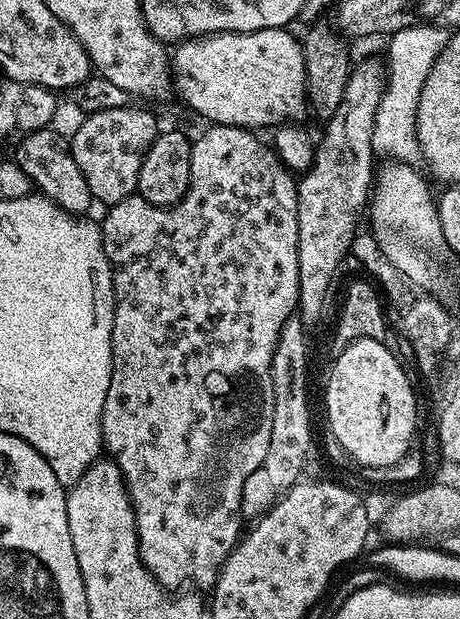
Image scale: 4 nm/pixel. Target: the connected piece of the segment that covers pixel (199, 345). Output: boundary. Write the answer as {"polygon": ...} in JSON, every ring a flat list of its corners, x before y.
{"polygon":[[210,124,205,127,199,138,193,139,190,151,192,152,192,176,190,177,190,191,185,198,176,206,169,208,165,206,153,206,147,198,131,196,113,203,106,214,106,219,101,219,102,243,106,249,106,258,110,262,110,269,114,271,114,328,112,330,112,346,114,348,114,367,110,377,108,396,104,400,102,409,102,446,109,457,118,465,122,477,126,479,126,490,130,493,130,502,134,505,134,519,138,524,138,551,142,554,142,563,150,569,151,574,163,576,162,574,191,574,198,586,213,587,218,580,218,573,226,563,226,557,234,551,238,539,243,533,244,515,242,513,242,493,244,492,244,480,260,468,264,456,268,456,268,444,272,440,272,412,274,411,274,389,272,388,272,360,274,349,278,346,278,337,289,318,295,317,297,306,300,306,300,279,303,271,298,263,298,182,295,175,282,165,277,154,269,145,266,146,257,138,253,129,244,126,220,126]]}

